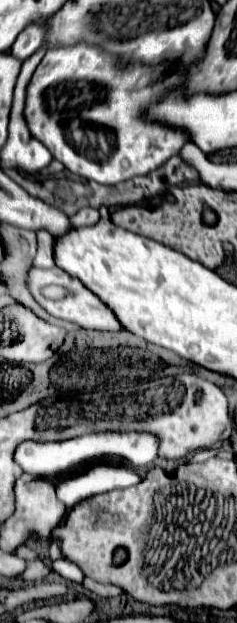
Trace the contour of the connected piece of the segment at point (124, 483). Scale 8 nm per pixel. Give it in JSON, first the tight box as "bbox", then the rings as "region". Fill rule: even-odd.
{"bbox":[55,464,141,508],"region":[[[97,464],[83,474],[57,482],[55,488],[57,488],[59,500],[63,500],[67,508],[73,508],[77,502],[83,502],[91,496],[107,494],[111,490],[123,490],[123,488],[135,486],[139,480],[141,480],[139,474],[133,472],[131,468]]]}

